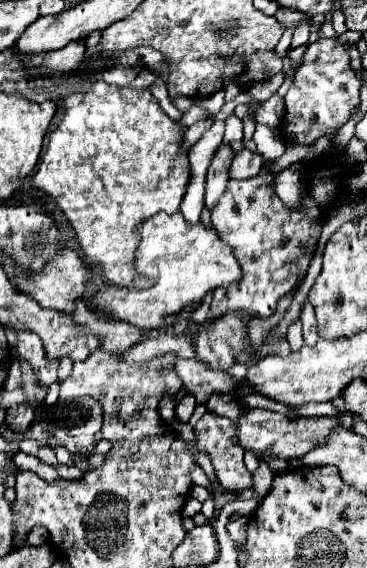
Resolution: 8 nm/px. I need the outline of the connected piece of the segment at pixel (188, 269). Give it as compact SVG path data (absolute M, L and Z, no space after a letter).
M157 213L141 221L137 233L141 235L141 243L135 251L135 269L141 277L151 279L153 285L143 289L143 293L119 291L113 295L103 287L91 299L95 309L129 321L131 325L141 329L161 327L163 317L179 313L187 303L203 301L207 291L233 283L241 275L237 259L229 247L219 241L219 235L213 229L203 227L203 223L199 223L199 227L187 225L181 213Z

